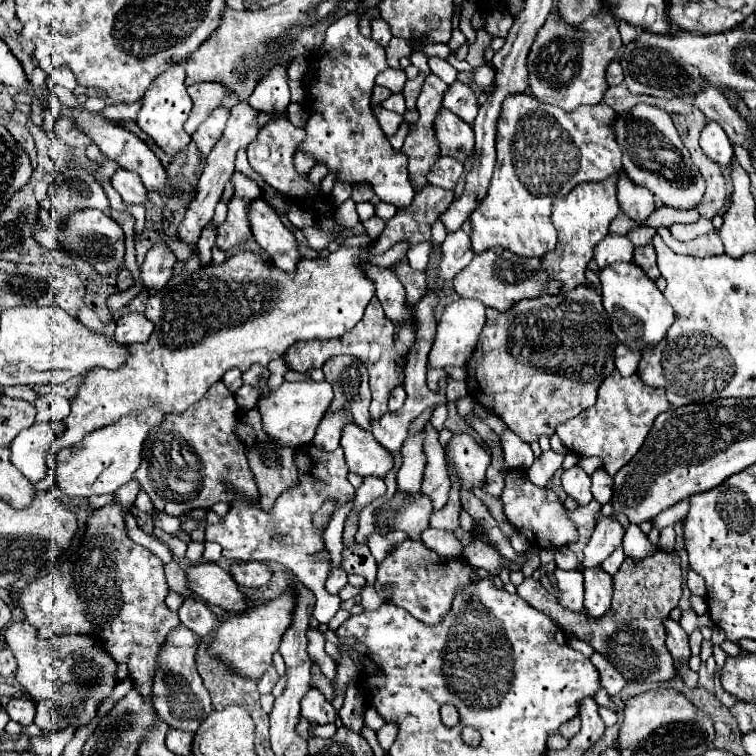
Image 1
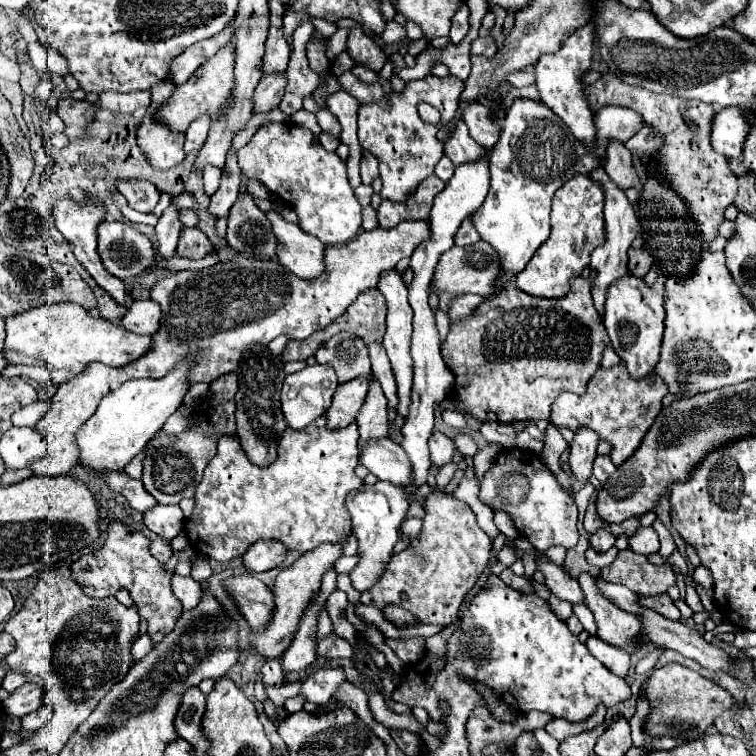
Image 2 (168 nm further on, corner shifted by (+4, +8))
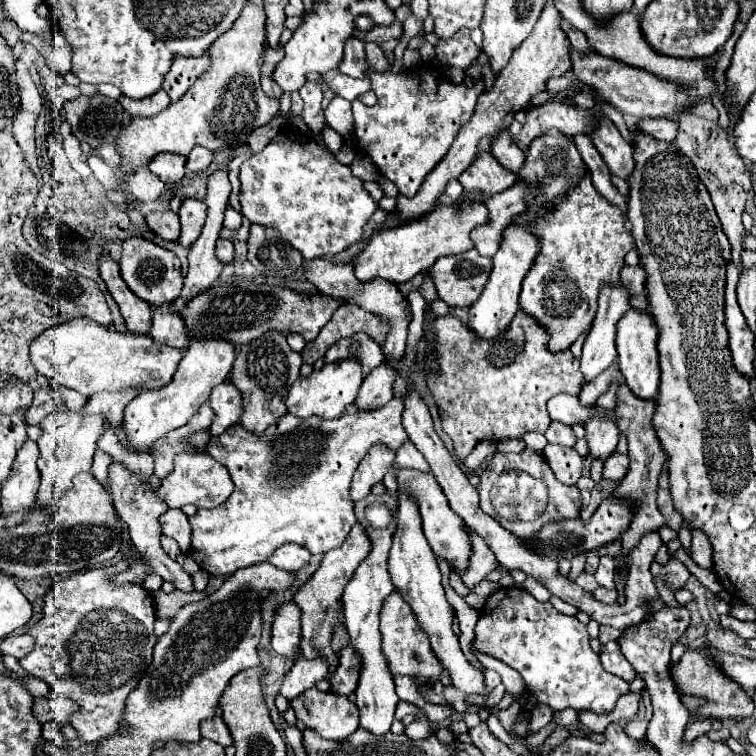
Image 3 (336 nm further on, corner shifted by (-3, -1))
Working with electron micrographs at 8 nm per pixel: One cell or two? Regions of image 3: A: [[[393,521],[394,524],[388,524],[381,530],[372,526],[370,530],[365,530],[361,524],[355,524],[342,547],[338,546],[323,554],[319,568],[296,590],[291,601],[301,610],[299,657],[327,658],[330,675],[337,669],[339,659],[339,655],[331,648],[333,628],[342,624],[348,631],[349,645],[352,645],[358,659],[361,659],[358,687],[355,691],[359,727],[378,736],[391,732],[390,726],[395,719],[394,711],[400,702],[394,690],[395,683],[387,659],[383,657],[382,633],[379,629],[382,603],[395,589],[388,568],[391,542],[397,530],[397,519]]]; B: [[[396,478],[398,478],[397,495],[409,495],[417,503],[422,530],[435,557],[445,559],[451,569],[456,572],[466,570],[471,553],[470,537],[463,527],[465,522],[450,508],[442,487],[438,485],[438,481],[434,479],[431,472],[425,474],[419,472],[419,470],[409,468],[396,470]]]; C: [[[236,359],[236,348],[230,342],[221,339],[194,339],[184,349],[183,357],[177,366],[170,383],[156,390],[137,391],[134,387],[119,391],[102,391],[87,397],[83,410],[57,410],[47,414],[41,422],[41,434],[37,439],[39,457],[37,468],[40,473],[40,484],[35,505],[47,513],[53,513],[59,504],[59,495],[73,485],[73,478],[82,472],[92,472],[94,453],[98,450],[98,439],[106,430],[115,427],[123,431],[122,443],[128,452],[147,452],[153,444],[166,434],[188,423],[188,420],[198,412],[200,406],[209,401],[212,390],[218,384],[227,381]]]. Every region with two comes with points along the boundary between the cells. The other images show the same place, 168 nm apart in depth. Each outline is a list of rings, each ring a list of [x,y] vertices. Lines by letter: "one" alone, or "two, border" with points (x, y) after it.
A: two, border (365, 530), (370, 543), (369, 554), (353, 571), (340, 597), (344, 618), (343, 624)
B: one
C: two, border (139, 391), (123, 408), (118, 427)

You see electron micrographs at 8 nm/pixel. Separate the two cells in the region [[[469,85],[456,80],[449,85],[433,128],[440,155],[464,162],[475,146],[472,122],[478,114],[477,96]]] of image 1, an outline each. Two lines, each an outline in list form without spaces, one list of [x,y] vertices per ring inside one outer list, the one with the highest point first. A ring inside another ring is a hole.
[[[456,80],[446,89],[442,104],[467,124],[472,124],[479,109],[478,97],[473,92],[465,82]]]
[[[444,105],[439,109],[438,115],[435,117],[433,128],[440,155],[449,155],[464,162],[466,156],[474,149],[475,138],[472,124],[467,124],[458,115],[455,115],[451,110],[444,107]]]

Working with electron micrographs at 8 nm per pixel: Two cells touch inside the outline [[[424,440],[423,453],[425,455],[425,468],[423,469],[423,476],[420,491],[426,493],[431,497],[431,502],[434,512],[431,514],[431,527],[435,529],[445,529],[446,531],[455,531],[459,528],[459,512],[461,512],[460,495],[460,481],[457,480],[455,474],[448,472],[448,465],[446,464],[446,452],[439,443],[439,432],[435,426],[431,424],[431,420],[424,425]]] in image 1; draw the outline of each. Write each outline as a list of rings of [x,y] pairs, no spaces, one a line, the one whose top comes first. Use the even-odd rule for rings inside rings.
[[[431,420],[424,425],[423,453],[425,455],[425,468],[420,491],[431,497],[434,511],[442,509],[447,504],[451,490],[451,478],[446,464],[446,452],[439,443],[439,432],[431,424]]]
[[[449,473],[451,478],[451,490],[448,495],[447,504],[434,511],[431,514],[431,527],[435,529],[445,529],[446,531],[455,531],[459,528],[459,512],[461,512],[460,481],[457,480],[455,474]]]

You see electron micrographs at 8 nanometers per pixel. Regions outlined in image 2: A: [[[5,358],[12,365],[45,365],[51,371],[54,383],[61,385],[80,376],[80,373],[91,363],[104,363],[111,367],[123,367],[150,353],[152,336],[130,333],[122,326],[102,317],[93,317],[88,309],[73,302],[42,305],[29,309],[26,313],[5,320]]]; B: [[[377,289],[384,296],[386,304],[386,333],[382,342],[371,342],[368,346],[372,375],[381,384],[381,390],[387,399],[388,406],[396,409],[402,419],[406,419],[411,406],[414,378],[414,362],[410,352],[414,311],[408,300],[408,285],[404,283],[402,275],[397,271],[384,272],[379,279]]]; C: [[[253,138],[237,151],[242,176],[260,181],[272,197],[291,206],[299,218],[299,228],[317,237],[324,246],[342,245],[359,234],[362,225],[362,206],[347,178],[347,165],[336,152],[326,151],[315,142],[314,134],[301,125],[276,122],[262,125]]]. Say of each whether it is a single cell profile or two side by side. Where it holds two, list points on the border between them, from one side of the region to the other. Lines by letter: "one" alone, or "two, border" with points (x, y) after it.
A: one
B: two, border (382, 342), (382, 347), (386, 352), (396, 384), (396, 408)
C: one

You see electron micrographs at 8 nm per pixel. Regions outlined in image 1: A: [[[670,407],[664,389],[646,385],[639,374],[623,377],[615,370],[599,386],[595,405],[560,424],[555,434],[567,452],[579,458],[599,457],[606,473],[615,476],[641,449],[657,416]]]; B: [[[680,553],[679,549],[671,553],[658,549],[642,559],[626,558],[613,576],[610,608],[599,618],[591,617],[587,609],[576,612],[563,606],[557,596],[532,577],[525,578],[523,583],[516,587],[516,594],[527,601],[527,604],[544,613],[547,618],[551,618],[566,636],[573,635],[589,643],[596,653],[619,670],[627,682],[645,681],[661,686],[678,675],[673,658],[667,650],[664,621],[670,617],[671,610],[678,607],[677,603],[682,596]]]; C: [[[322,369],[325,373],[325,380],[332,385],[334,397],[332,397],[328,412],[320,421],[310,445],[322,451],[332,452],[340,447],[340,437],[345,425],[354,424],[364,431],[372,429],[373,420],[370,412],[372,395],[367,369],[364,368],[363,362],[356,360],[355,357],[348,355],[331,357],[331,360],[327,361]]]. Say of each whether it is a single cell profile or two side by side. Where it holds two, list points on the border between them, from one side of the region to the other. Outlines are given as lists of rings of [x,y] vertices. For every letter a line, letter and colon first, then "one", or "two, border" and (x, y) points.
A: one
B: one
C: two, border (327, 412), (343, 411), (353, 423)

